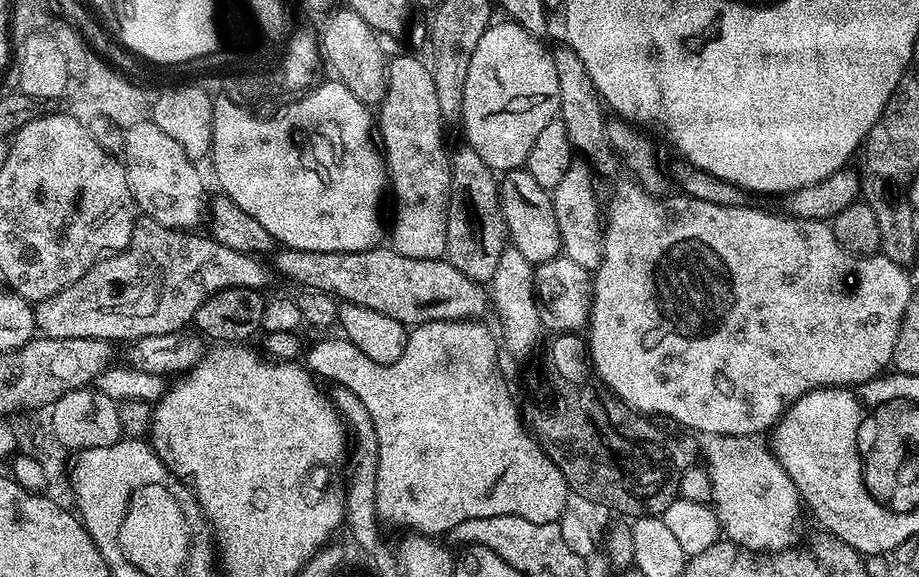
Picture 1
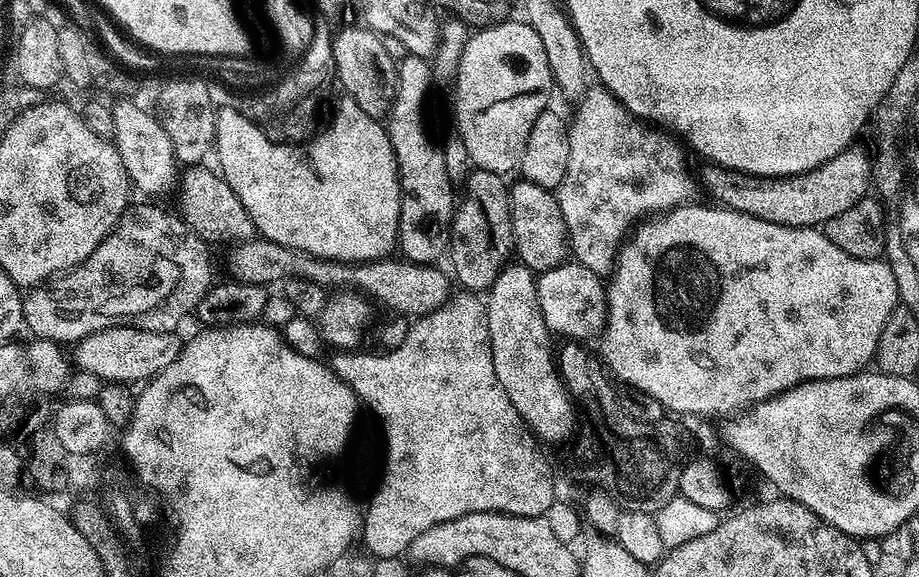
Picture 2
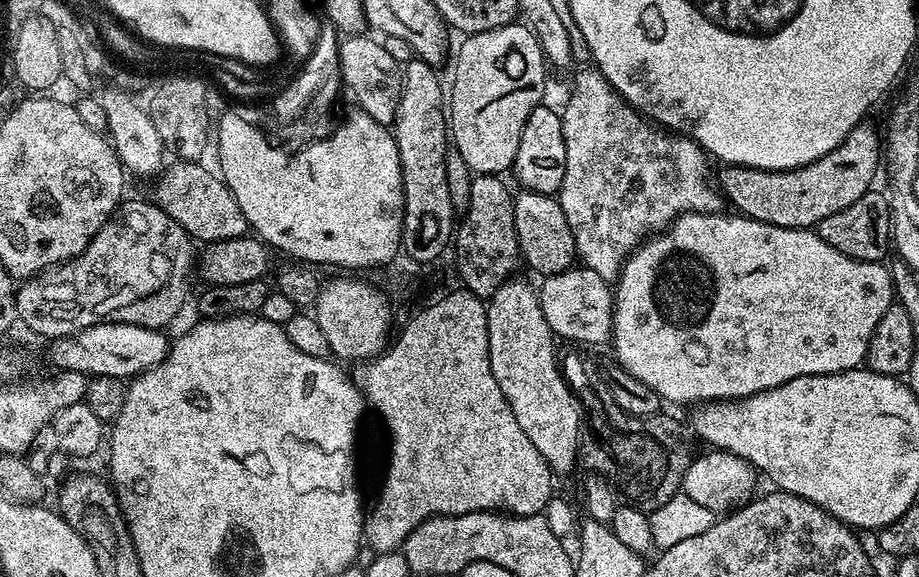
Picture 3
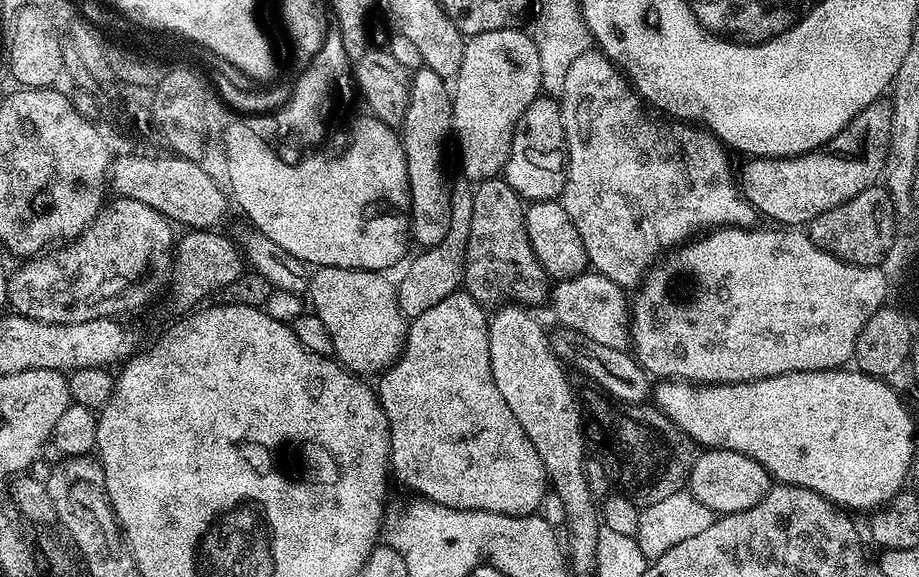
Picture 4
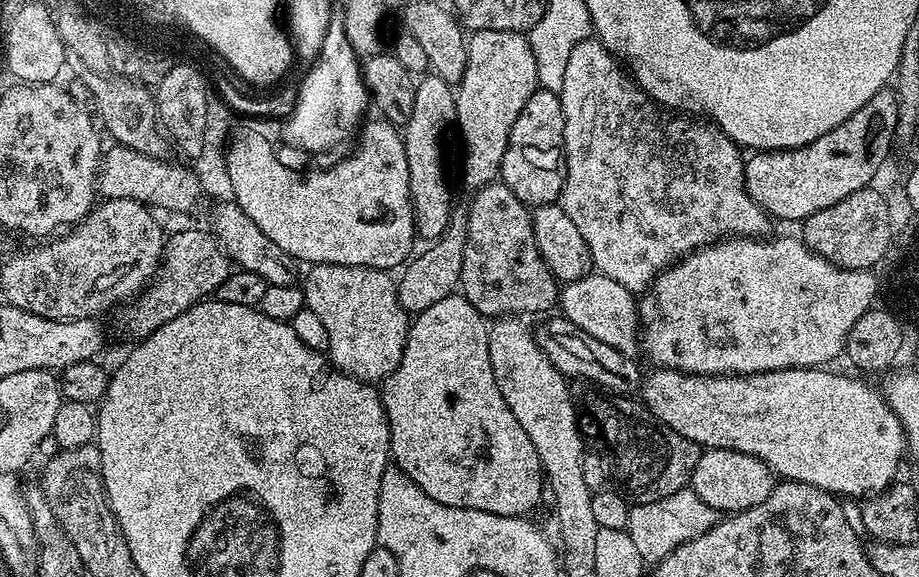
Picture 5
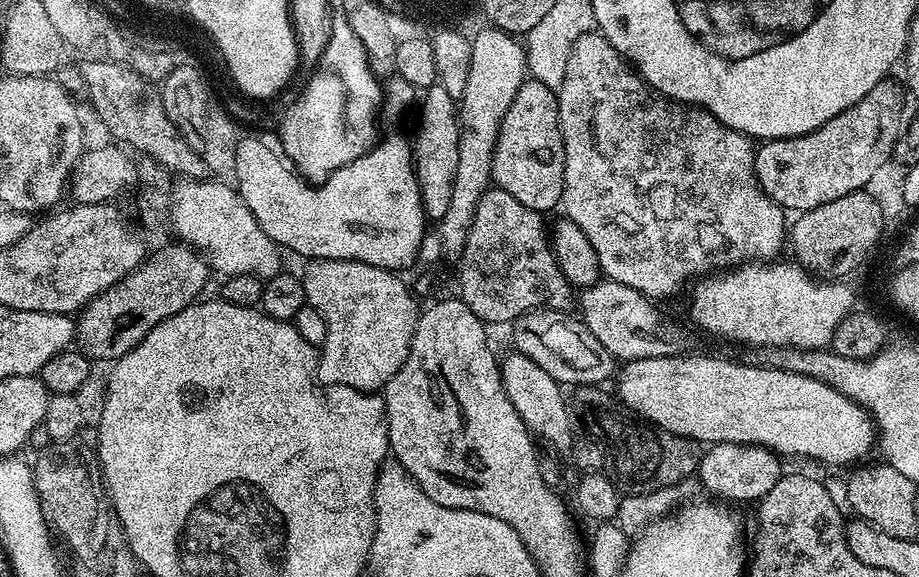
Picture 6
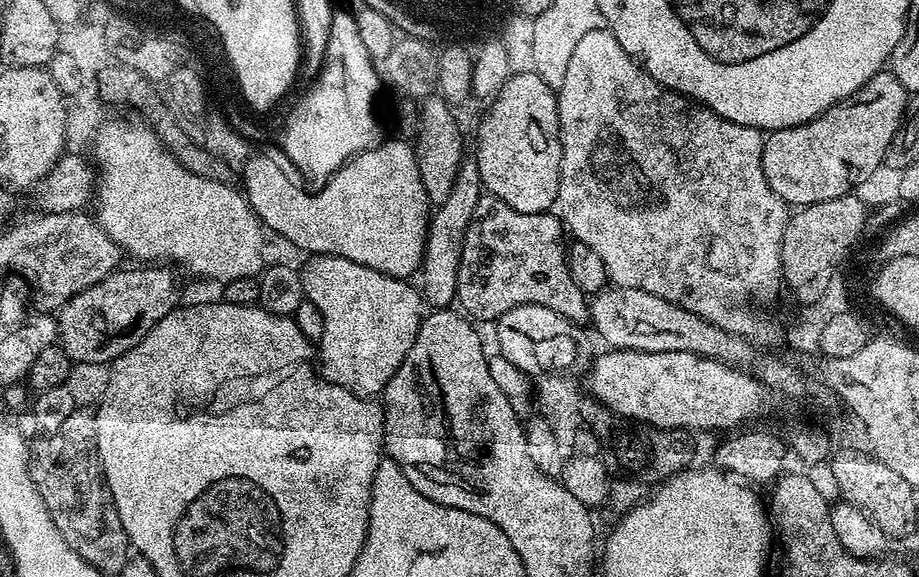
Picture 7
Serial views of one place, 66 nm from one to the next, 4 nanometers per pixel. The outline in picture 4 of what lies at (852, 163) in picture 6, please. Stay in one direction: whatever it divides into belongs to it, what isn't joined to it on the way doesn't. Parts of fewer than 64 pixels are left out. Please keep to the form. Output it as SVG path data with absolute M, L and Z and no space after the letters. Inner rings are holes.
M883 99L875 100L866 110L862 110L832 140L821 148L815 148L801 156L777 156L775 158L748 158L738 168L739 195L750 202L750 206L765 221L776 226L807 226L818 214L826 214L826 210L834 210L834 206L842 206L850 202L862 190L873 187L881 179L884 163L888 157L890 146L890 122L892 121L892 105Z

